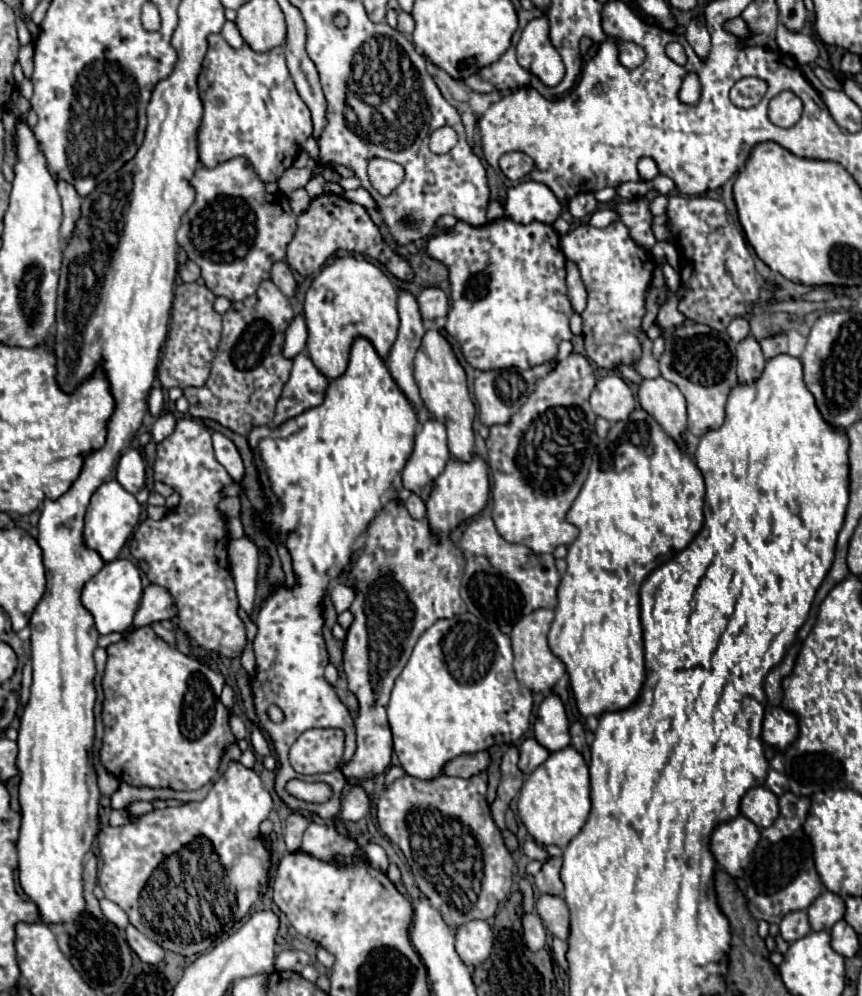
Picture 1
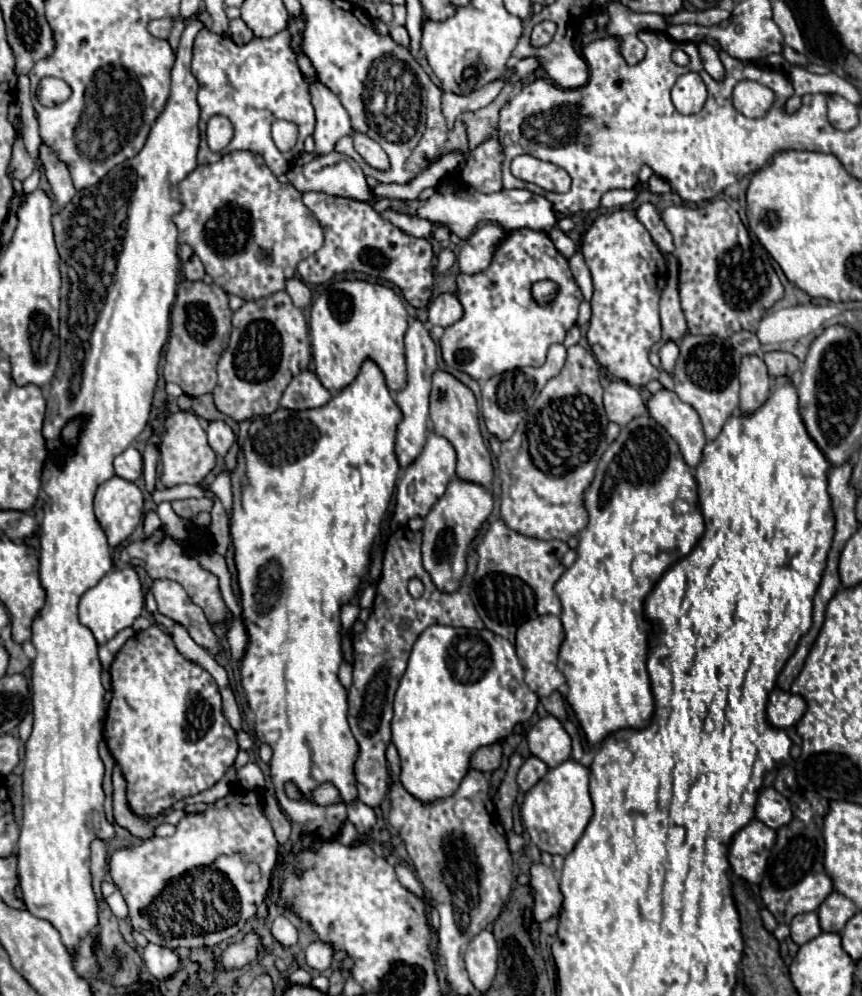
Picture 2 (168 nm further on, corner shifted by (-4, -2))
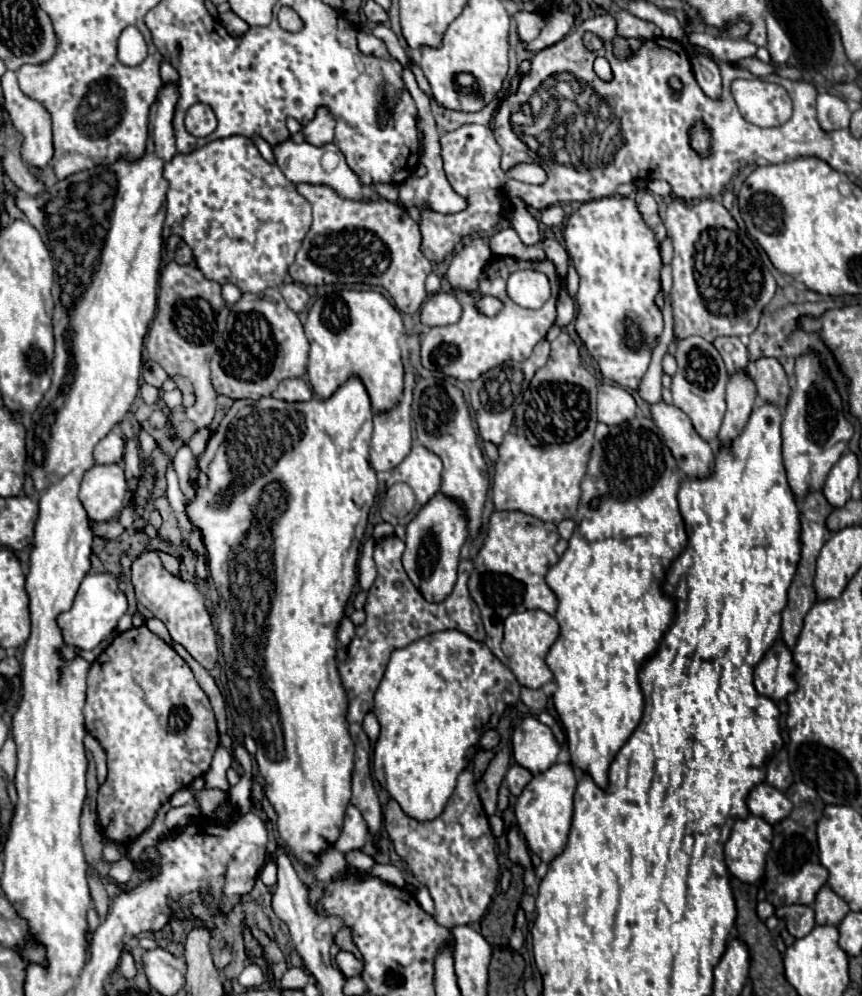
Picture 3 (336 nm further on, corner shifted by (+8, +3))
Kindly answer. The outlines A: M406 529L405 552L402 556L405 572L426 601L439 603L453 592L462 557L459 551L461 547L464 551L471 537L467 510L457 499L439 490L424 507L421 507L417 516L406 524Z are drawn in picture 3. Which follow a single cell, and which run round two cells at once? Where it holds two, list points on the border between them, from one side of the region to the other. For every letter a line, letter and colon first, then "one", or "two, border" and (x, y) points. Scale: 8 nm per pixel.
A: one

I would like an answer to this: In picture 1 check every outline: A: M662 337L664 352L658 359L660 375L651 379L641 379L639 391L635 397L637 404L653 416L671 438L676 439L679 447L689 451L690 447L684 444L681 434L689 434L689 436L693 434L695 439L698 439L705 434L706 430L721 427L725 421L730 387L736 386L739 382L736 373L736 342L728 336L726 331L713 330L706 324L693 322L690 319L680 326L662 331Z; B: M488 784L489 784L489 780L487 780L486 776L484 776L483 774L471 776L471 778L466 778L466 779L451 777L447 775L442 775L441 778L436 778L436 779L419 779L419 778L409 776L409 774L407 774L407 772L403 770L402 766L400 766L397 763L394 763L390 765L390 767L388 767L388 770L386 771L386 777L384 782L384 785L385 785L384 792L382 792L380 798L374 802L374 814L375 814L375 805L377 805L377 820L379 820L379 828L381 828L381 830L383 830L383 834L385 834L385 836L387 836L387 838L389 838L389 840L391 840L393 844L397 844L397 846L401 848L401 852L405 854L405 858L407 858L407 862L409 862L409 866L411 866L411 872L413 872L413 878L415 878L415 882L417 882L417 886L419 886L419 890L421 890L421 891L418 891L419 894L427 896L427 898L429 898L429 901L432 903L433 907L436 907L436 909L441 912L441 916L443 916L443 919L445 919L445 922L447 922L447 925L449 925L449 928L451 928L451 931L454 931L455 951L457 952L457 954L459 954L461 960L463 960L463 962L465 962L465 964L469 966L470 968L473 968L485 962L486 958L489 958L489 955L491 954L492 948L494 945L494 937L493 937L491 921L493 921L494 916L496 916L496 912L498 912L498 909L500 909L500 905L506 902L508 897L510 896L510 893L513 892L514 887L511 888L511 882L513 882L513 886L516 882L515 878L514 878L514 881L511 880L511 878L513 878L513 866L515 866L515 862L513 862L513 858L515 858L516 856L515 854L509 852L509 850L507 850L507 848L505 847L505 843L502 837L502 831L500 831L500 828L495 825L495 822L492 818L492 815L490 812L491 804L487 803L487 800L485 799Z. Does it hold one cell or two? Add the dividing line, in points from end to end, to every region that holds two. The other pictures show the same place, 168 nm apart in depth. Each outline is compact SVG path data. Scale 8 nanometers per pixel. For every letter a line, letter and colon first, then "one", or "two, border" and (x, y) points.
A: two, border (659, 375), (671, 381), (684, 397), (685, 421), (688, 433)
B: two, border (490, 922), (480, 918), (473, 918), (463, 922), (454, 931)

